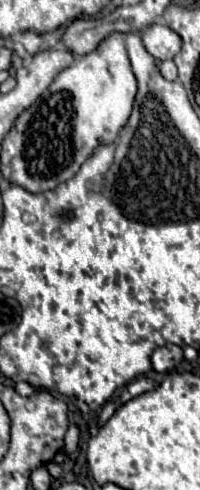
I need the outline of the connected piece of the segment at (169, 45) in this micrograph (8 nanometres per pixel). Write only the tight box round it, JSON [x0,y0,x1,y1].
[142,23,182,61]

